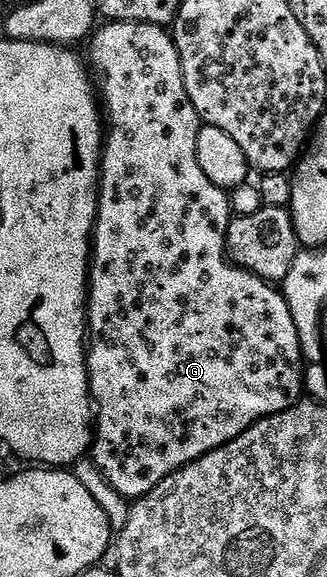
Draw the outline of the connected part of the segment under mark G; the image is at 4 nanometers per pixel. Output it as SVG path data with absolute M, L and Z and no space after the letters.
M114 21L112 23L102 24L100 28L88 38L87 46L88 45L89 57L87 56L87 65L91 70L92 76L95 78L96 84L99 86L99 93L103 98L103 113L107 118L107 132L101 150L101 184L99 186L99 196L97 199L97 222L93 228L93 252L91 254L91 264L89 266L89 288L87 290L87 356L89 359L89 391L95 406L95 432L91 446L91 460L93 464L97 466L97 470L107 479L107 483L111 483L111 487L115 487L115 491L119 491L119 495L123 495L126 499L136 499L143 495L147 495L155 487L159 487L159 483L163 483L163 479L167 479L167 475L177 473L183 467L190 465L195 459L199 459L211 451L215 451L219 447L231 443L231 439L235 439L243 431L250 429L255 422L262 421L263 418L270 417L276 413L287 411L292 405L298 404L303 397L303 394L301 394L301 365L303 366L303 358L301 356L299 335L295 331L295 319L291 319L291 311L285 302L284 292L282 292L280 288L274 287L270 282L265 281L263 278L257 277L256 274L249 273L247 270L241 269L238 265L233 264L227 252L227 235L229 231L229 222L231 220L229 193L224 189L215 187L215 183L211 183L211 179L207 179L207 175L203 175L203 167L199 167L199 131L201 130L203 122L199 114L195 111L195 103L191 103L191 99L187 95L187 87L183 83L183 67L179 63L179 51L173 42L172 32L170 32L164 25Z

